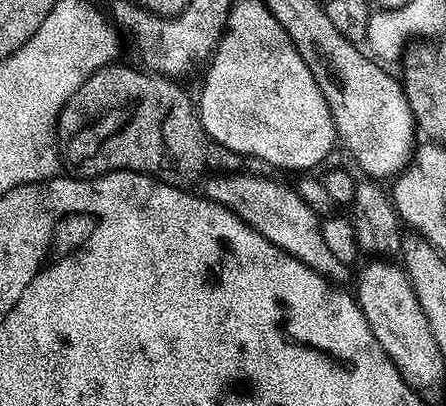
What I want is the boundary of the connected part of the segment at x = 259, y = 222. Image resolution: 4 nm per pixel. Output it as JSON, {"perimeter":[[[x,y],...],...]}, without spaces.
{"perimeter":[[[212,175],[205,180],[205,198],[240,217],[240,221],[260,233],[260,237],[272,241],[272,245],[296,257],[327,281],[335,285],[345,284],[345,279],[350,275],[349,269],[330,248],[330,243],[322,232],[323,220],[315,211],[308,209],[308,205],[304,205],[293,186],[285,187],[284,184],[277,183],[274,179],[265,179],[262,175]]]}

